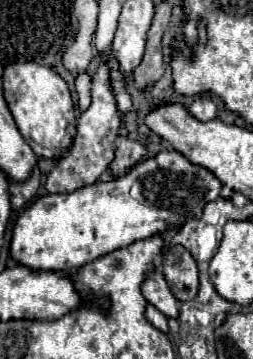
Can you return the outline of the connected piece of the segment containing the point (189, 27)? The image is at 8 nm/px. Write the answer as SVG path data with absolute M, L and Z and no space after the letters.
M183 20L181 26L183 26L183 40L185 40L189 46L193 46L193 44L197 42L197 24L195 24L193 20L191 20L191 22Z

